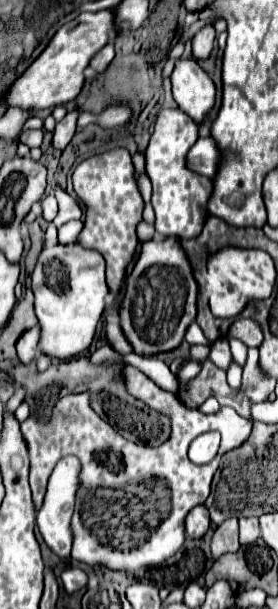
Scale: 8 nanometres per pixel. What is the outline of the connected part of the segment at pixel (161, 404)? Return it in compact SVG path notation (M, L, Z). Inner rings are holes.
M123 366L119 378L125 382L129 396L171 420L171 434L161 446L151 448L125 440L111 424L95 414L87 392L63 396L53 410L53 420L47 424L27 418L21 422L21 434L29 450L29 484L36 512L43 503L48 476L53 472L57 460L69 454L81 460L81 486L71 520L71 558L89 566L135 572L147 566L159 566L177 554L185 542L185 516L191 508L205 504L221 456L249 440L253 432L253 420L239 416L227 406L215 414L191 410L177 398L177 394L161 390L133 366ZM209 430L221 432L221 448L209 464L197 466L187 458L187 448L193 438Z

